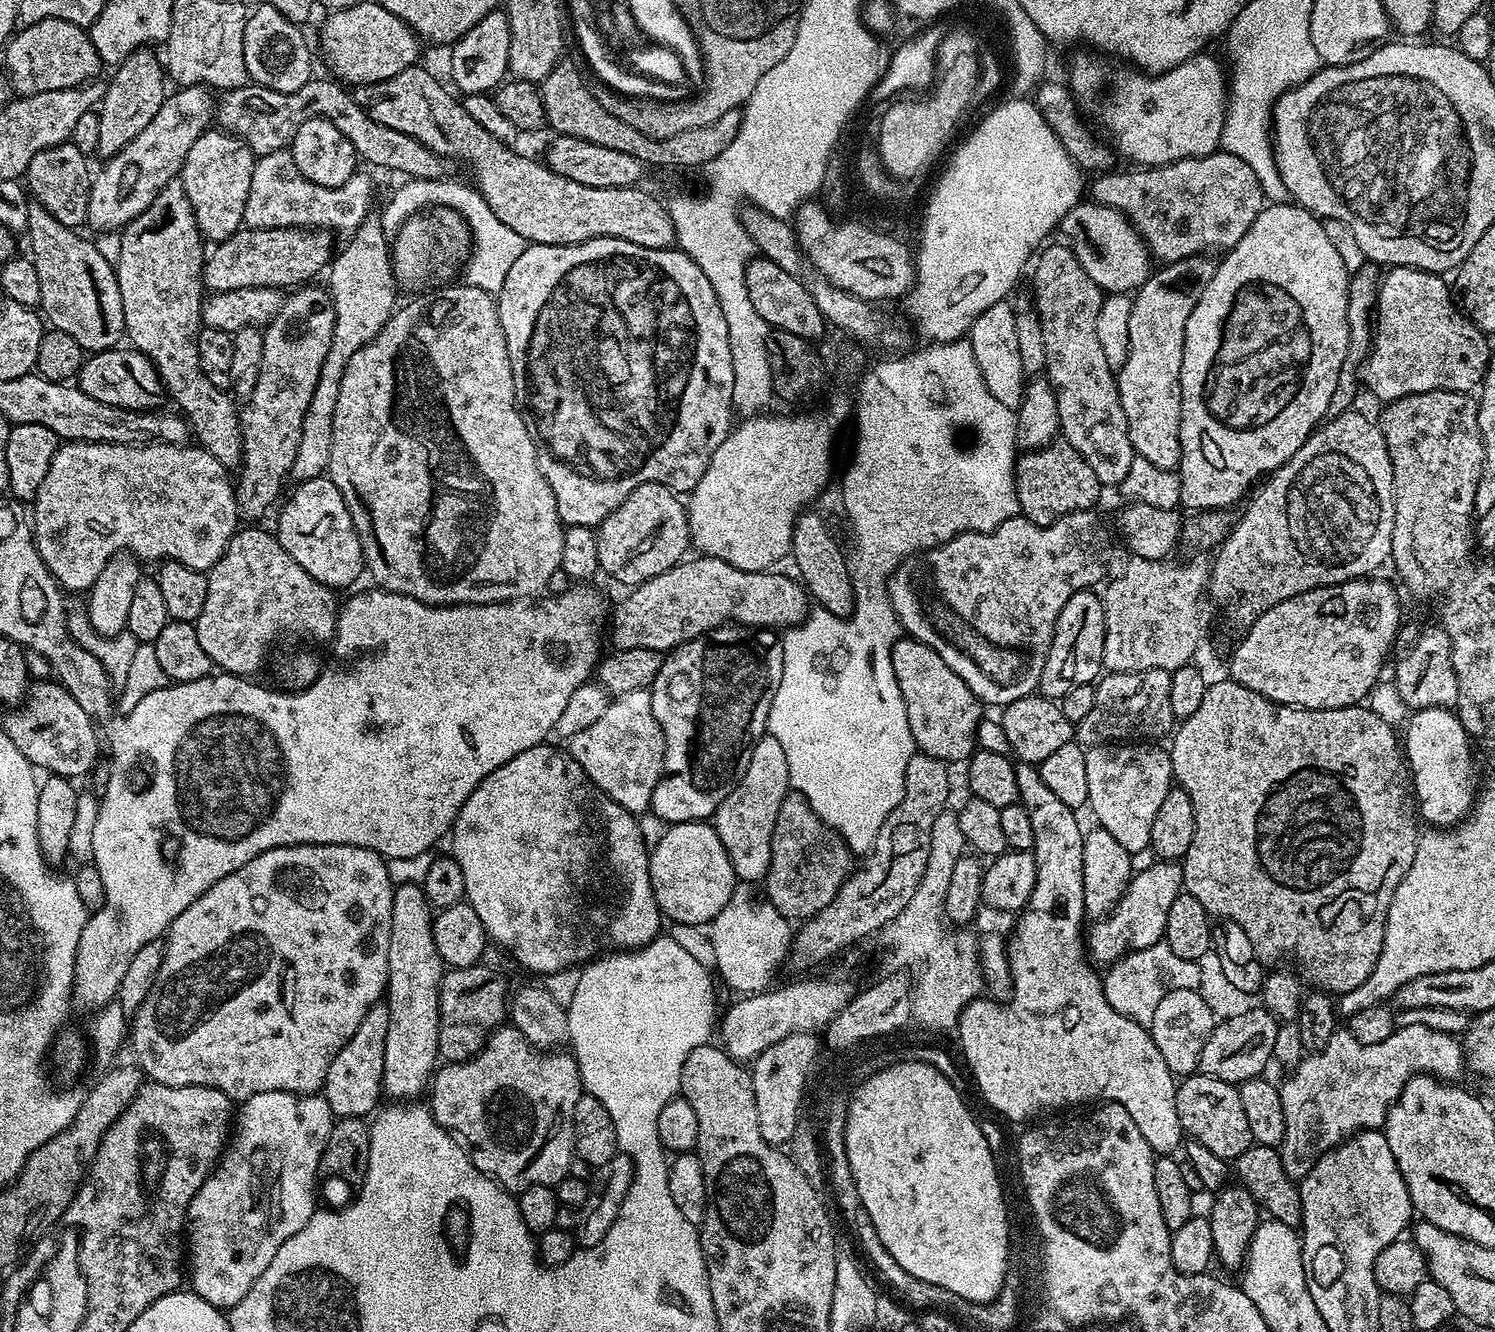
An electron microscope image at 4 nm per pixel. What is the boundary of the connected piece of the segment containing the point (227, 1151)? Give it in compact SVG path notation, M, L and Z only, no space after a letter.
M256 1092L253 1096L243 1101L234 1112L234 1131L212 1173L202 1182L198 1194L188 1207L188 1219L186 1221L186 1252L190 1257L190 1268L192 1264L192 1284L191 1287L203 1296L206 1302L217 1306L231 1306L242 1302L245 1291L252 1284L253 1280L260 1277L260 1272L266 1270L268 1258L273 1256L278 1246L286 1238L298 1234L306 1222L310 1222L312 1213L317 1211L316 1204L316 1176L320 1172L320 1159L322 1150L326 1146L326 1138L330 1138L330 1130L334 1123L334 1117L330 1106L324 1100L323 1095L309 1094L307 1096L298 1096L294 1092Z

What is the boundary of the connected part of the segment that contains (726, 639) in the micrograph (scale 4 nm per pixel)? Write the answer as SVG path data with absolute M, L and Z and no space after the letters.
M729 622L714 629L707 636L699 636L690 642L679 644L677 648L672 649L664 656L662 670L658 670L658 678L654 678L650 689L654 718L658 718L658 726L662 726L664 735L664 774L654 786L650 812L651 815L654 814L658 819L664 820L665 825L681 824L691 820L704 822L715 817L718 806L726 798L726 794L730 794L730 790L734 790L734 786L742 778L742 774L746 774L746 766L750 766L750 750L754 750L758 738L765 735L770 706L774 702L774 694L782 682L782 646L780 642L781 637L771 628L746 628L743 624Z

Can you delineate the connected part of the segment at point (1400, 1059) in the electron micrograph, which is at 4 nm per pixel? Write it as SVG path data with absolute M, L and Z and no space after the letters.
M1405 1023L1386 1042L1366 1046L1352 1032L1338 1030L1322 1050L1305 1055L1279 1085L1284 1137L1278 1151L1286 1174L1303 1178L1316 1160L1357 1132L1383 1129L1388 1108L1411 1076L1431 1074L1449 1082L1459 1081L1466 1072L1464 1050L1450 1032Z

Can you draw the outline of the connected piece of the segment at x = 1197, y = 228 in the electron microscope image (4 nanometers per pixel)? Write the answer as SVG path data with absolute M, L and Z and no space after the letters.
M1223 150L1157 168L1140 166L1132 170L1136 172L1116 171L1109 170L1097 175L1093 184L1091 181L1091 199L1123 214L1140 232L1148 251L1164 264L1233 248L1266 207L1254 170L1242 158Z

